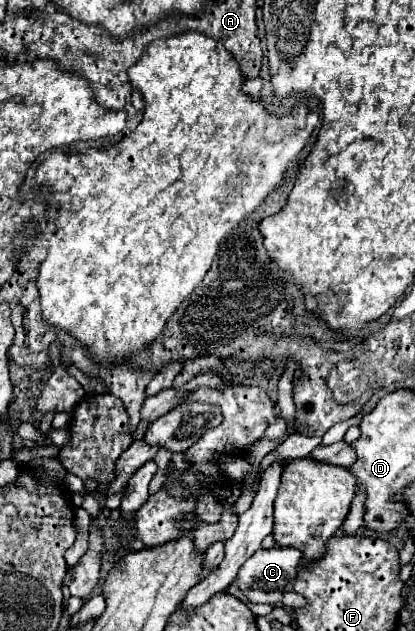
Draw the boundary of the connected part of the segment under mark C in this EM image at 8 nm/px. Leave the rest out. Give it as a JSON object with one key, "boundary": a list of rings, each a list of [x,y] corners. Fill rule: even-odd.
{"boundary":[[[271,548],[271,550],[257,550],[237,572],[237,586],[243,590],[247,602],[251,604],[279,604],[285,592],[293,590],[297,566],[301,560],[301,552],[297,548]]]}

